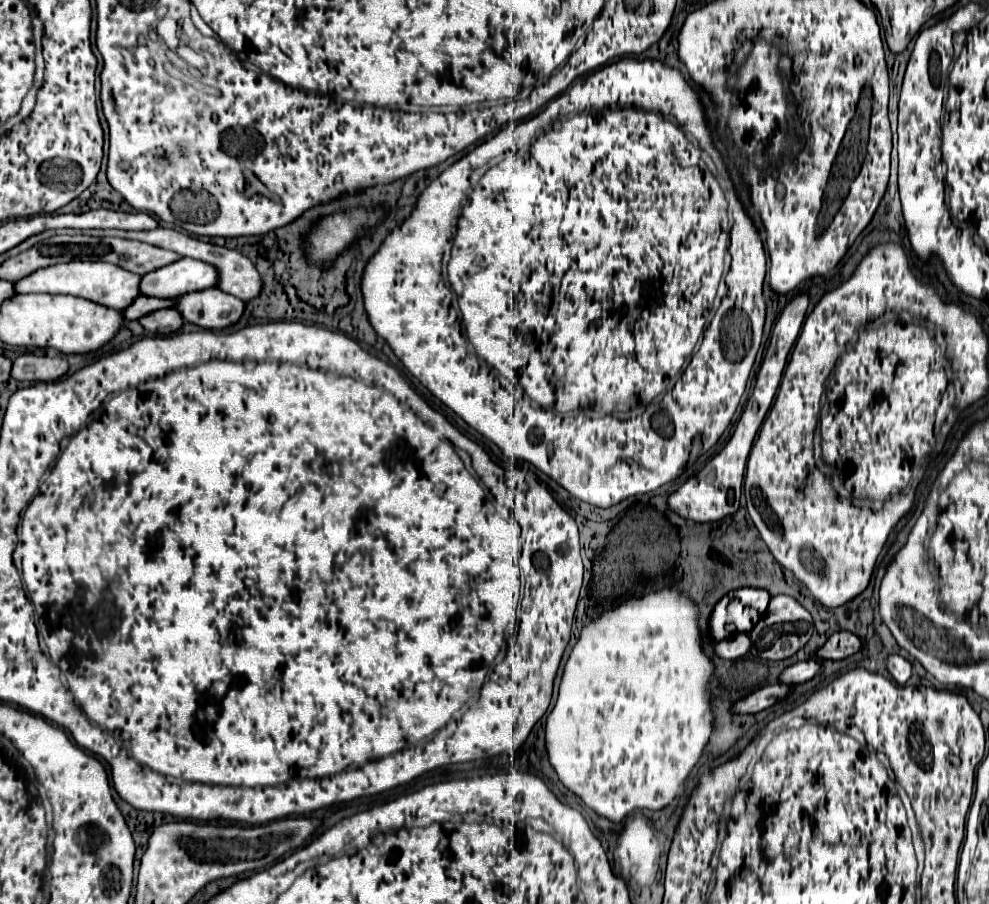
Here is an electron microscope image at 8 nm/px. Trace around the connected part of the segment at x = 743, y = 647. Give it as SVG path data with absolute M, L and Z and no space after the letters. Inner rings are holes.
M740 632L740 634L732 636L732 638L726 638L726 640L718 642L716 644L716 656L726 658L726 660L736 660L736 658L748 654L750 646L752 646L750 636L744 634L744 632Z

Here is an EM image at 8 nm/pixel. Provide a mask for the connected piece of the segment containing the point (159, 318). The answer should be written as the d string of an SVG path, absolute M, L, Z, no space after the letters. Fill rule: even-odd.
M174 308L174 310L156 310L156 314L146 314L144 318L140 318L140 324L150 334L156 332L158 336L168 336L180 330L184 320L182 320L182 314Z

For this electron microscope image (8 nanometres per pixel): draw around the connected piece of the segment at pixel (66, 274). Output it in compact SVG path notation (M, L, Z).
M68 262L60 266L48 266L36 270L36 274L16 282L16 292L46 292L46 294L72 294L114 310L126 310L140 296L142 276L108 262Z

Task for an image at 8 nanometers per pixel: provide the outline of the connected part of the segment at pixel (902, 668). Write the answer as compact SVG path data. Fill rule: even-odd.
M898 654L888 656L886 666L888 666L892 678L894 678L898 684L906 684L906 682L910 680L910 676L912 676L912 664L910 664L906 658L898 656Z

